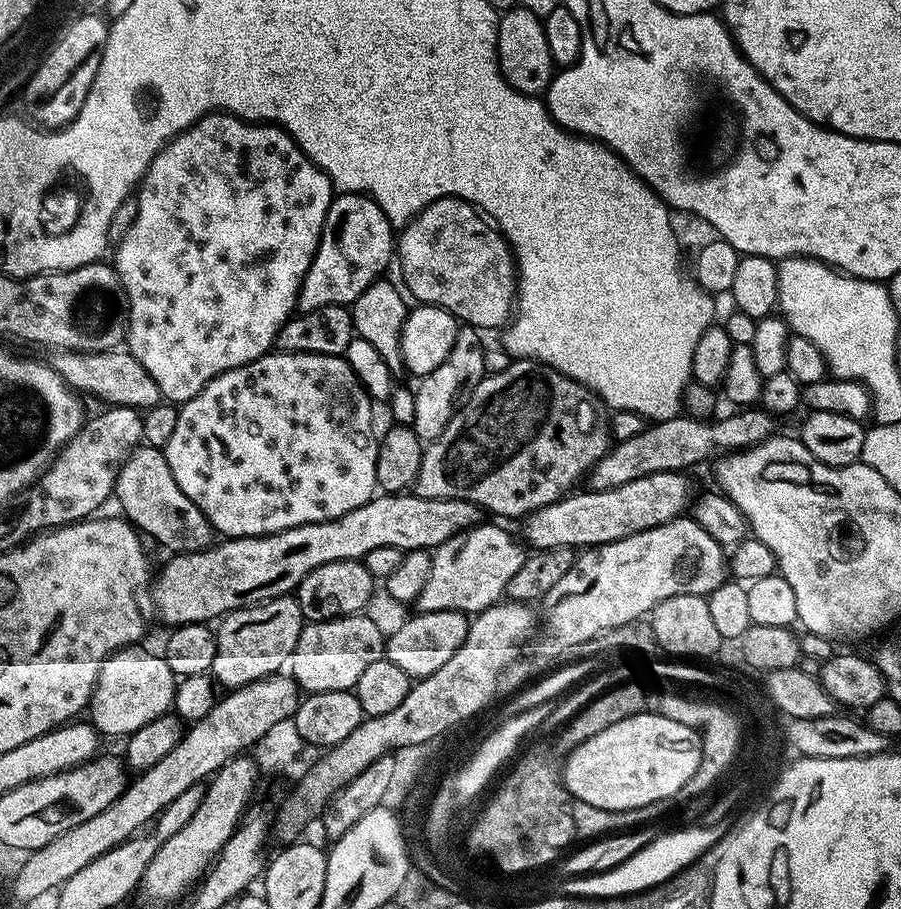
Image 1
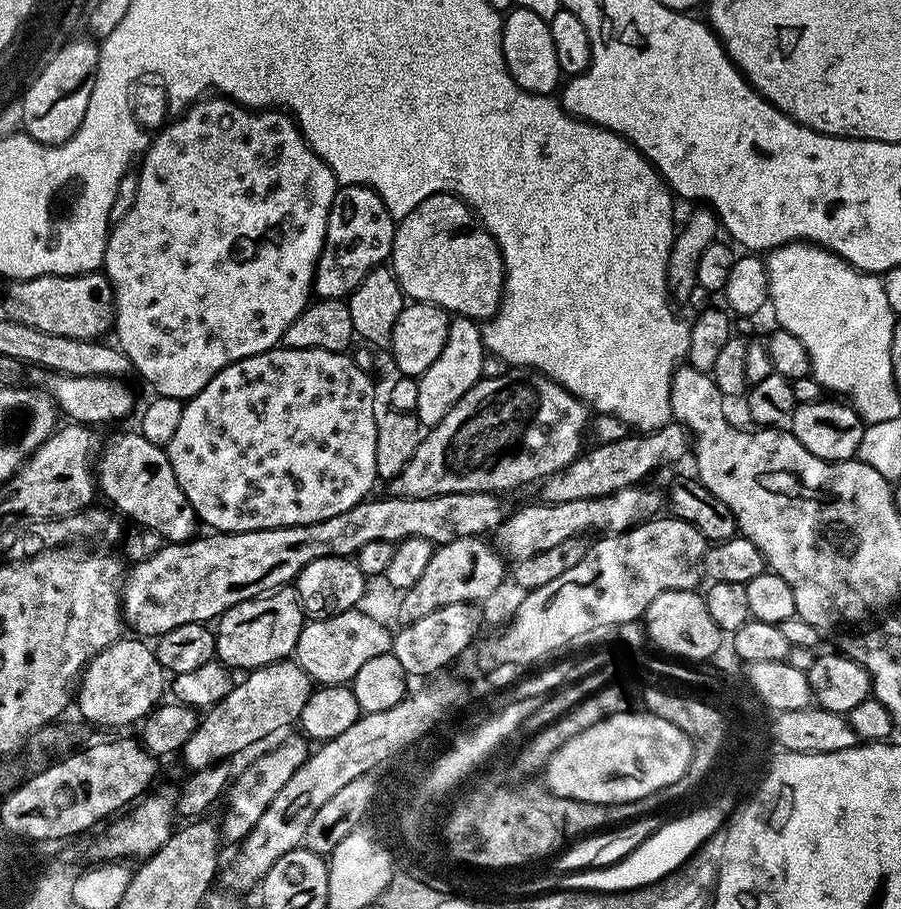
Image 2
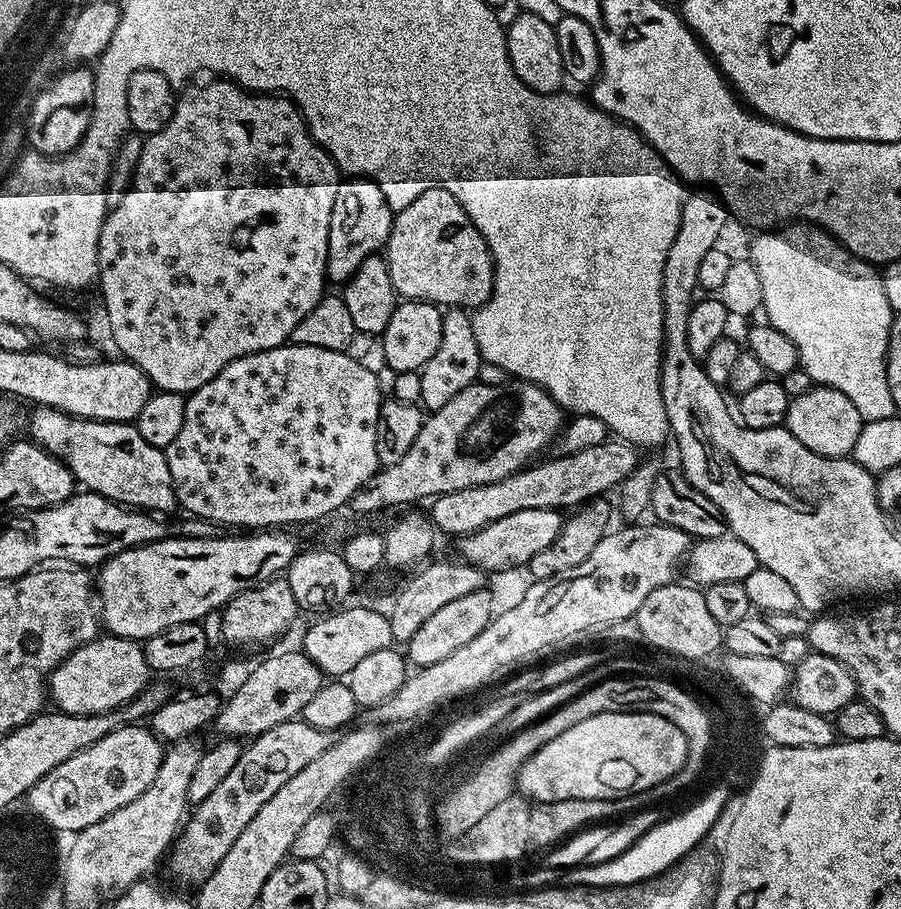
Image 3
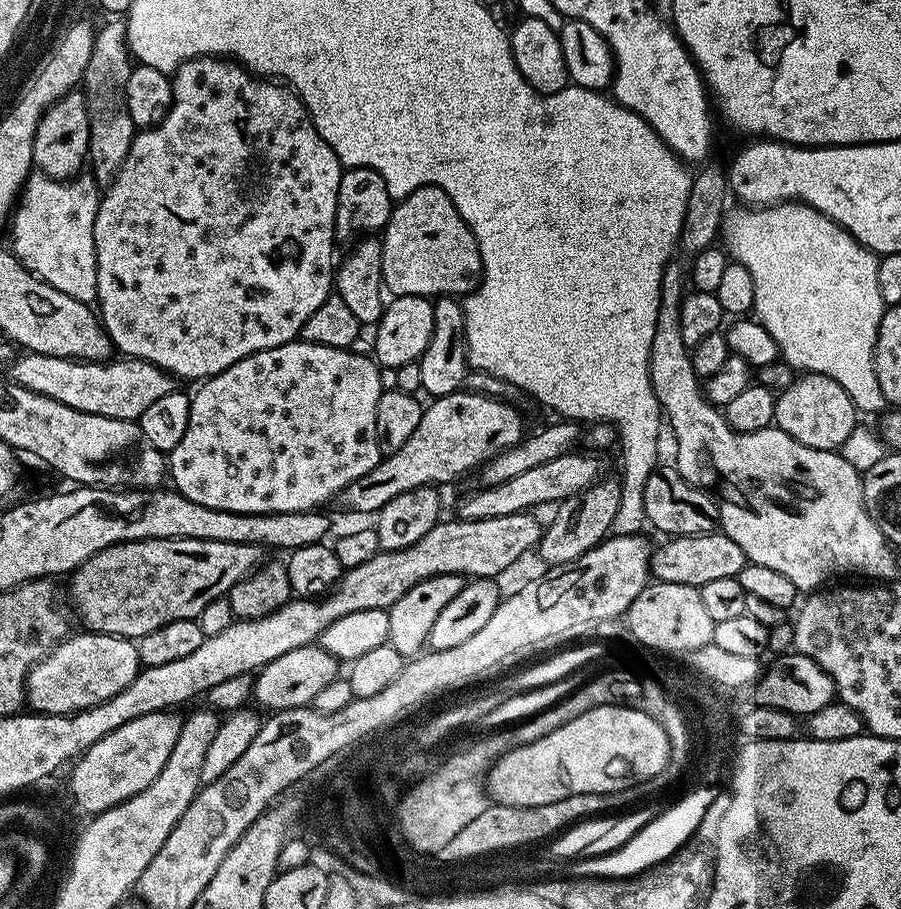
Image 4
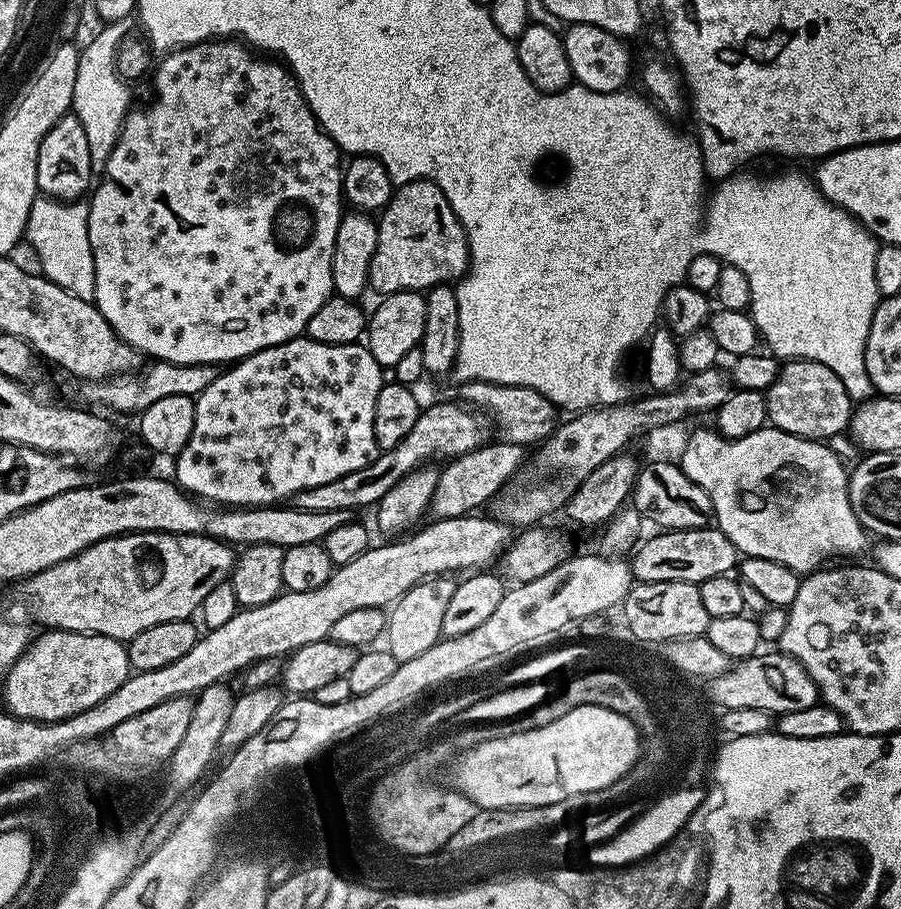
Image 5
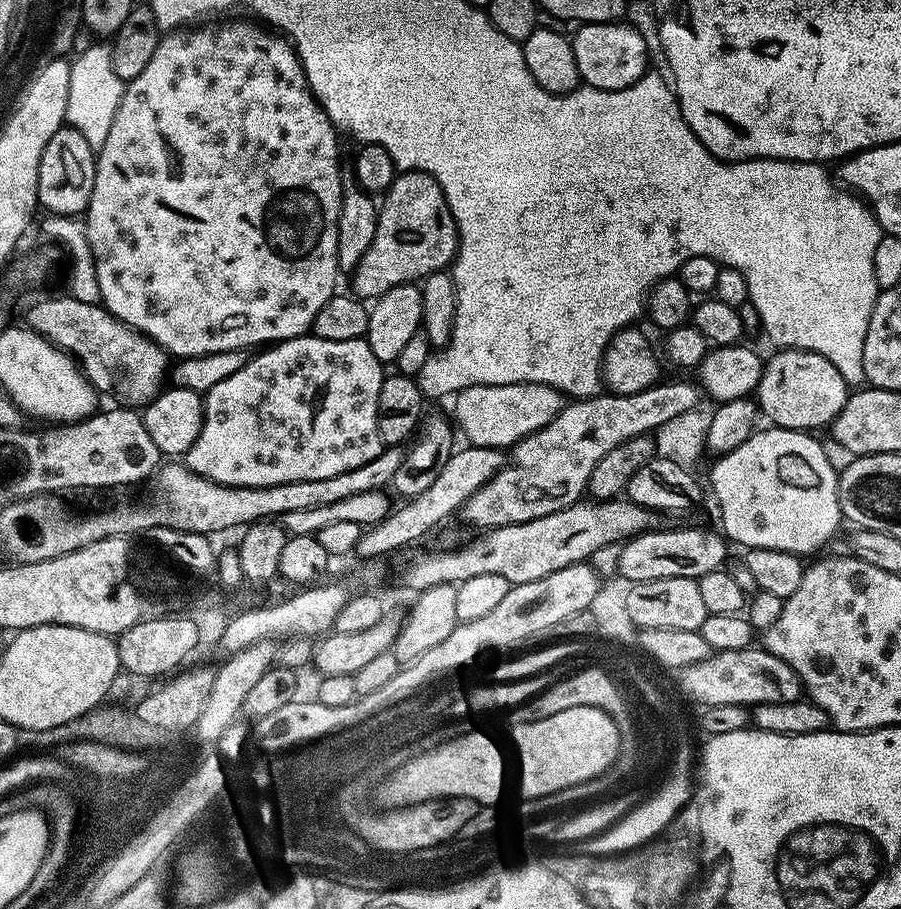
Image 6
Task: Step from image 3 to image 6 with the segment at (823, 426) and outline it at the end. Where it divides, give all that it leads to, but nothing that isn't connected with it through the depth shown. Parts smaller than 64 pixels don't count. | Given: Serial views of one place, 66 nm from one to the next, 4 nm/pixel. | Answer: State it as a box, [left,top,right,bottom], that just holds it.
[754,348,850,430]

